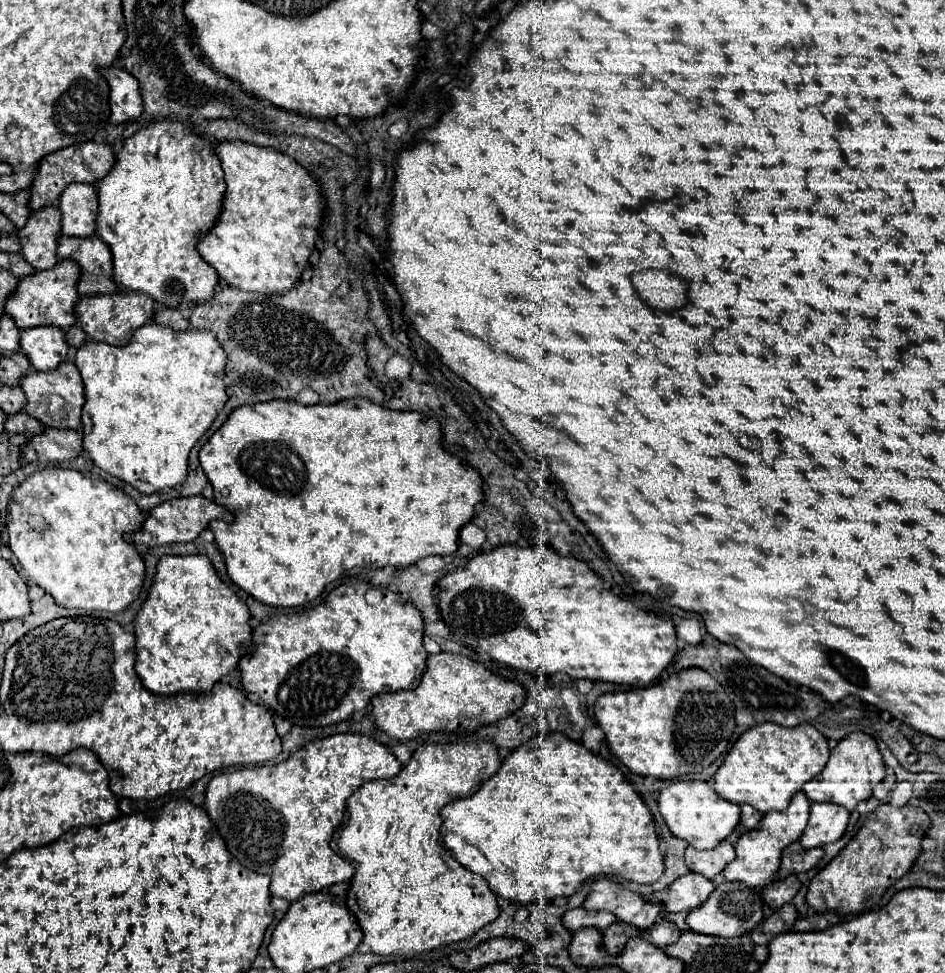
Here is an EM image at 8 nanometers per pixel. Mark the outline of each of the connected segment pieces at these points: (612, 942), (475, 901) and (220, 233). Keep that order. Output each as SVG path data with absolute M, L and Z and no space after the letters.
M615 923L615 925L607 927L605 933L603 933L603 945L605 945L607 953L613 955L613 957L617 957L621 953L623 945L627 943L627 939L631 935L637 935L637 927L631 927L631 925L623 925L623 927L625 927L625 931L617 933L617 923Z
M481 741L481 743L449 743L449 745L437 745L437 743L425 743L419 745L419 749L413 753L411 761L407 765L403 765L403 769L399 771L399 775L395 775L393 779L383 779L383 781L369 781L365 785L361 785L357 789L357 793L353 793L347 799L347 811L349 811L349 821L341 831L339 837L339 853L349 859L355 865L355 875L351 879L351 889L347 893L347 905L351 909L351 913L357 917L361 931L363 931L363 943L377 955L401 955L401 957L413 957L419 953L427 953L433 949L439 949L443 945L449 943L457 943L457 941L465 941L469 937L473 937L473 933L477 933L481 927L485 927L489 921L493 921L499 915L499 907L497 907L497 895L489 889L487 881L477 875L471 873L467 869L463 869L463 865L459 865L447 851L441 851L439 845L439 827L441 827L441 807L461 799L461 797L469 797L473 795L489 777L493 777L497 773L497 769L501 767L501 759L497 753L497 747L489 741Z
M223 141L215 145L215 153L221 159L225 171L227 193L223 201L221 219L215 227L201 237L199 255L217 269L219 277L231 287L241 291L257 291L265 295L281 295L293 289L303 269L309 265L309 257L321 235L327 201L321 197L321 185L309 175L305 167L275 149L249 145L243 141Z

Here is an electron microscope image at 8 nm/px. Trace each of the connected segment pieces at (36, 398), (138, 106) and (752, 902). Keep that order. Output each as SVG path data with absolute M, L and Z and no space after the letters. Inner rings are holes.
M71 361L61 363L53 371L33 371L27 373L27 377L21 379L21 389L27 395L25 413L39 419L45 427L57 427L57 429L81 429L81 409L85 403L85 385L77 371L77 367ZM59 397L63 403L53 403L51 399Z
M109 67L101 69L103 77L109 81L111 95L109 95L109 105L111 105L111 125L123 125L127 121L135 121L143 113L143 101L139 93L139 81L129 75L123 69Z
M727 881L719 887L715 887L711 897L705 901L705 905L689 911L687 925L691 931L701 933L701 935L739 937L739 935L751 933L761 923L761 919L763 919L763 909L761 909L761 897L757 895L757 891L747 887L745 883Z

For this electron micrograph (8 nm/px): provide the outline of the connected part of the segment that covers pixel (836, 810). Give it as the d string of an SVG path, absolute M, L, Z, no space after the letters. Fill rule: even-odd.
M813 803L809 823L799 839L805 849L835 843L849 823L849 811L835 803Z

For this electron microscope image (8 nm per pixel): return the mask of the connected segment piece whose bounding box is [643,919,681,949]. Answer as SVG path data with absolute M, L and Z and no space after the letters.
M661 919L659 923L655 923L655 925L647 931L647 935L643 935L643 939L651 941L653 945L657 945L657 947L663 949L663 947L675 943L675 941L679 939L679 935L681 935L681 931L679 931L673 923L669 923L667 919Z

